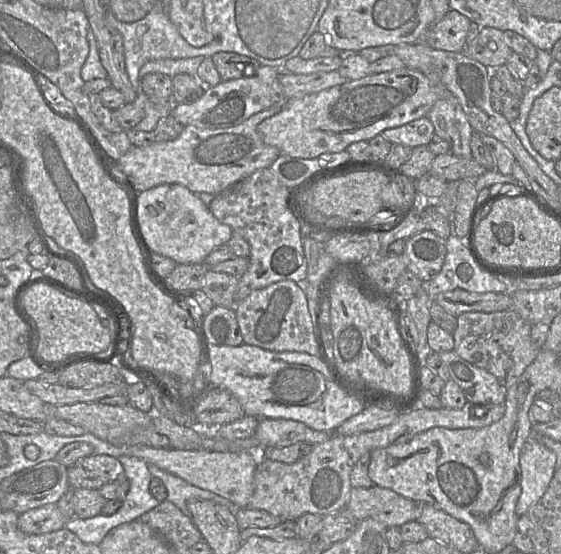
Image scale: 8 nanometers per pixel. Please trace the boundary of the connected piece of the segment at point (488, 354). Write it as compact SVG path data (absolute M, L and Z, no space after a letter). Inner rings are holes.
M513 310L464 312L457 317L453 351L465 361L494 375L508 389L540 352L531 339L531 329L532 324Z

